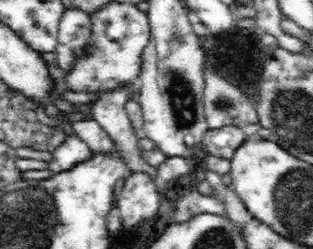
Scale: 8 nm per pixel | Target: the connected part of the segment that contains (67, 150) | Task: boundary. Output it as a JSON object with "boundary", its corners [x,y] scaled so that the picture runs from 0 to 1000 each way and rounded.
{"boundary":[[[243,534],[208,542],[204,562],[185,578],[166,614],[166,643],[153,651],[147,683],[160,691],[198,691],[236,671],[249,651],[291,627],[291,598],[278,570]]]}

